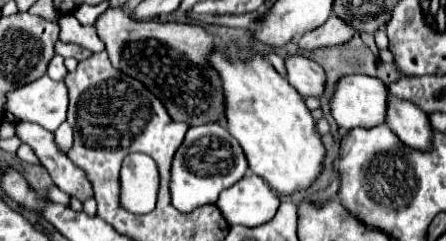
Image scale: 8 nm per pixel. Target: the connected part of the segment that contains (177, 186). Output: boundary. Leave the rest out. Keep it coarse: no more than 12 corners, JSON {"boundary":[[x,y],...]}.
{"boundary":[[219,124],[189,128],[171,168],[181,212],[249,172]]}

